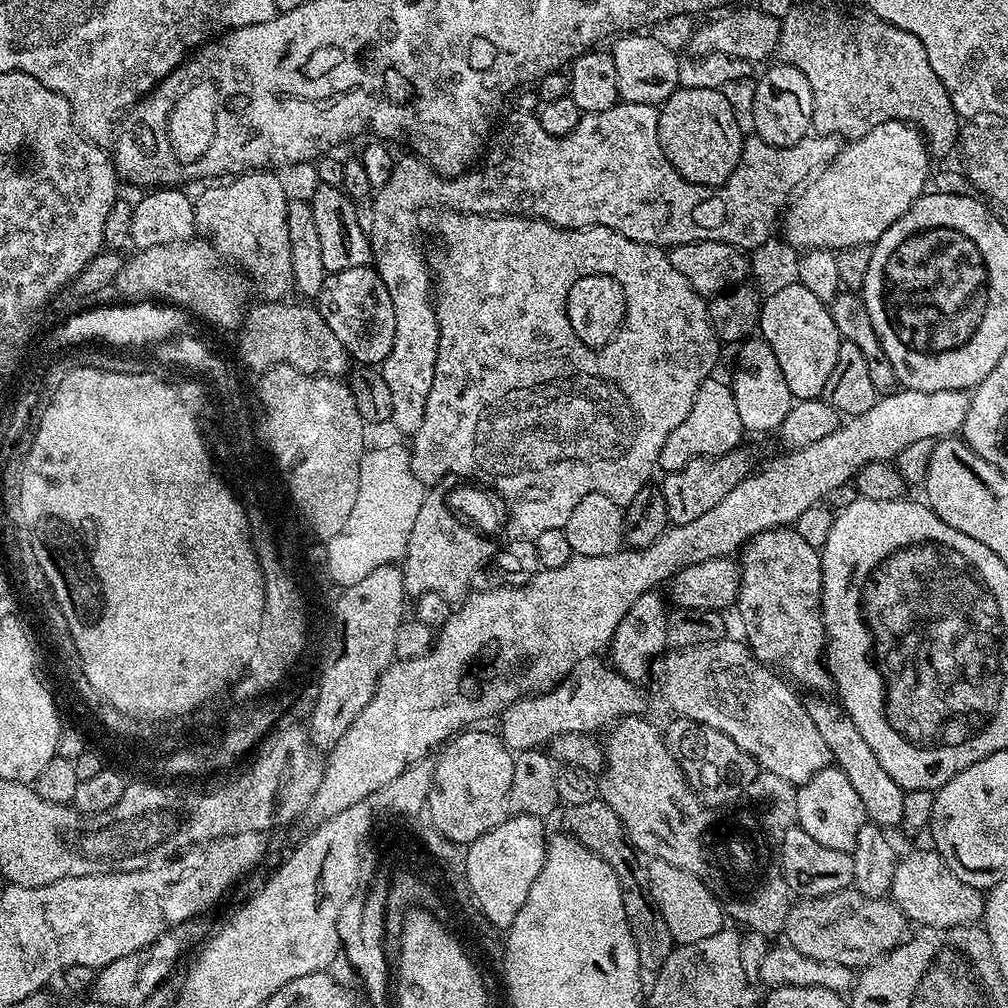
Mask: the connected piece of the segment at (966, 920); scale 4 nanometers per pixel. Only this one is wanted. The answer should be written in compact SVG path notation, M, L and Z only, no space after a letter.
M934 850L912 852L896 865L890 899L902 910L913 925L926 928L953 928L976 926L984 918L985 893L970 886L946 866L944 859Z

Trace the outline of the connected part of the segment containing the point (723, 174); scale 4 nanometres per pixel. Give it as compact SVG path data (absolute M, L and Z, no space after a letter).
M677 88L670 98L659 105L658 142L674 170L691 184L701 184L707 188L719 188L734 174L744 149L746 132L740 129L740 120L732 109L725 93L718 88Z

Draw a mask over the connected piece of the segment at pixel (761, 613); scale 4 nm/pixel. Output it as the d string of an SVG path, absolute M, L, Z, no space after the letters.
M785 526L782 528L771 528L765 532L754 534L748 539L742 551L738 556L740 566L740 595L737 596L734 605L735 611L740 611L740 620L744 623L744 636L749 648L752 649L753 656L762 664L767 664L769 668L777 673L783 674L793 685L799 686L801 689L809 688L807 691L812 694L828 694L833 691L832 676L828 672L827 663L825 663L824 655L824 622L820 618L820 595L822 594L822 566L820 565L820 553L817 548L810 546L810 542L806 542L806 538L802 538L802 534L798 534L795 527Z

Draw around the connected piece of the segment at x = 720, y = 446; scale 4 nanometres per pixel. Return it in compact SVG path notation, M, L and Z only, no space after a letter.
M709 378L698 386L698 394L694 394L694 406L690 406L690 414L682 418L682 423L670 433L670 438L662 445L662 454L658 465L661 473L667 474L682 470L695 460L704 456L721 456L741 447L740 439L746 436L742 426L742 417L738 414L738 405L734 402L734 394L727 383L717 378Z

